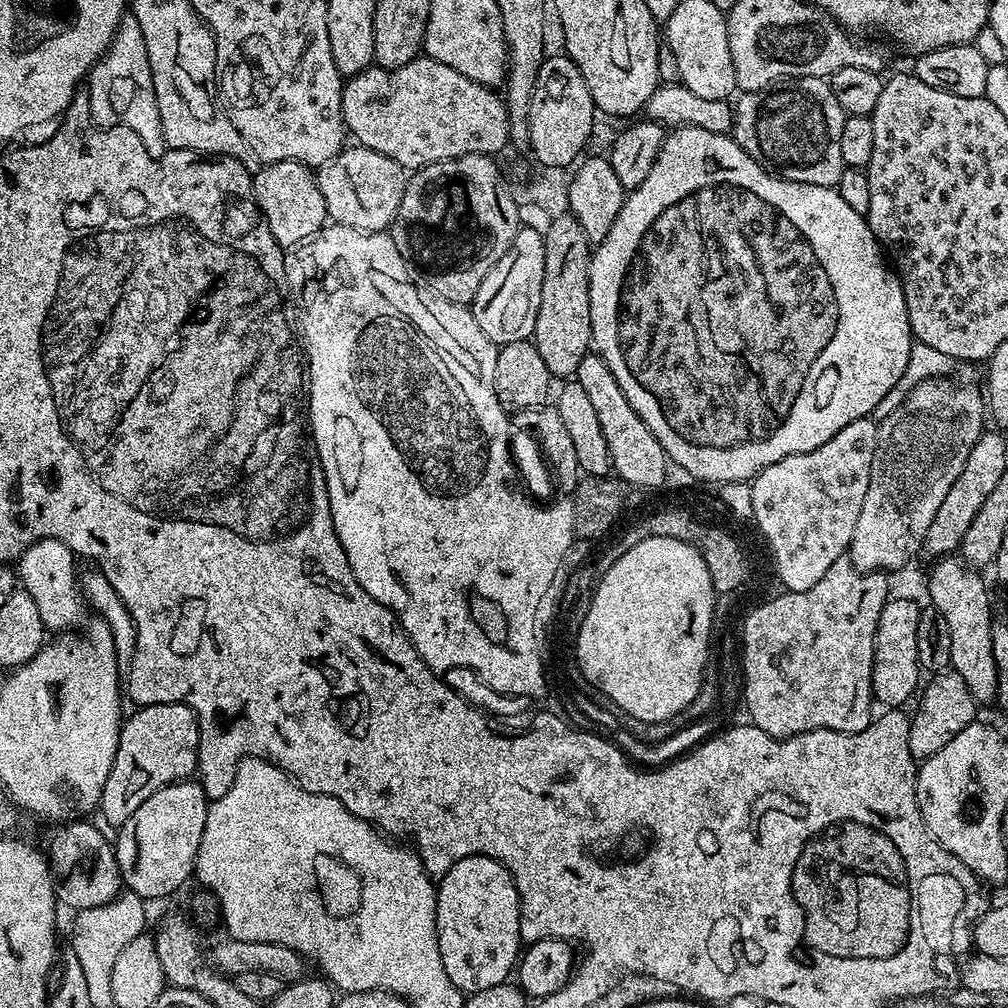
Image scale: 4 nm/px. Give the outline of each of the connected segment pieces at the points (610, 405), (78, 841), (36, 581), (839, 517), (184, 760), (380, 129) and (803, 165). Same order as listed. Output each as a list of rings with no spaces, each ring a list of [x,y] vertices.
[[[590,354],[582,358],[574,380],[582,386],[582,390],[586,390],[594,411],[598,413],[598,423],[602,426],[602,434],[606,436],[606,446],[610,448],[612,472],[619,479],[640,489],[654,490],[662,487],[670,468],[668,453],[664,445],[654,438],[654,434],[650,434],[650,426],[646,426],[646,422],[634,414],[634,406],[626,402],[626,394],[622,394],[622,386],[614,382],[610,366],[606,366],[600,356]]]
[[[84,818],[61,823],[52,832],[48,840],[46,855],[52,869],[52,878],[56,881],[56,898],[61,905],[72,908],[73,913],[91,908],[101,908],[115,900],[122,891],[122,881],[116,849],[113,841],[108,840]]]
[[[40,539],[30,545],[16,562],[16,573],[23,591],[38,605],[47,631],[64,630],[76,625],[86,610],[86,601],[78,584],[76,555],[57,539]]]
[[[872,418],[850,422],[830,442],[818,446],[809,452],[799,452],[766,466],[751,481],[754,494],[754,514],[752,520],[760,527],[768,548],[772,551],[774,570],[782,578],[782,585],[789,592],[810,590],[838,558],[846,555],[850,542],[854,538],[854,526],[858,523],[858,514],[862,514],[862,502],[870,486],[870,470],[876,453],[877,421]]]
[[[146,704],[135,711],[121,723],[114,766],[110,766],[110,778],[106,778],[98,805],[99,815],[104,815],[105,822],[113,826],[124,824],[150,794],[189,779],[198,762],[200,727],[196,715],[186,705]]]
[[[423,54],[401,68],[370,67],[344,80],[342,114],[345,129],[357,145],[386,154],[405,170],[425,168],[427,164],[458,158],[466,154],[492,156],[509,147],[508,111],[499,91],[458,74],[450,66]]]
[[[797,76],[775,86],[740,92],[734,100],[731,135],[750,158],[783,180],[835,188],[846,167],[841,149],[845,115],[827,79]]]

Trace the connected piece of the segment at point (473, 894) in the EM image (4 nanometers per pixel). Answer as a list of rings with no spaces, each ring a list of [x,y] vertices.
[[[467,856],[458,862],[454,862],[448,867],[448,872],[445,876],[439,877],[436,890],[436,937],[438,938],[438,950],[442,954],[442,966],[446,970],[446,978],[450,978],[450,982],[454,982],[454,986],[458,986],[460,992],[471,994],[478,990],[490,990],[490,986],[498,986],[505,983],[513,975],[514,969],[517,967],[518,957],[522,952],[522,941],[520,938],[521,911],[520,895],[514,886],[512,875],[496,860],[491,860],[485,856]]]

